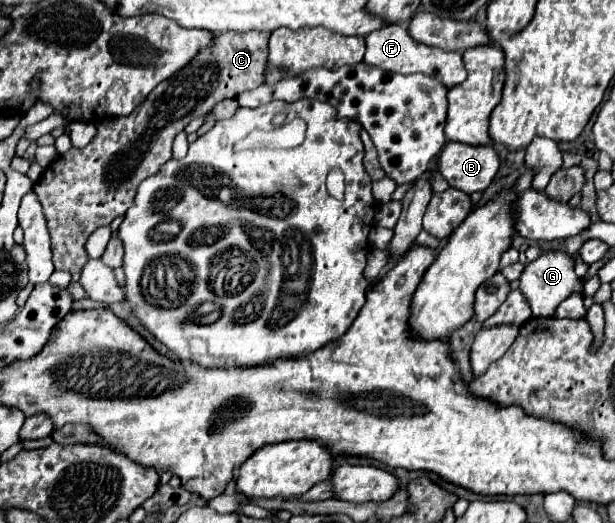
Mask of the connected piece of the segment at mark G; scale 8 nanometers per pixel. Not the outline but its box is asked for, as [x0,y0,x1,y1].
[519,250,581,316]

